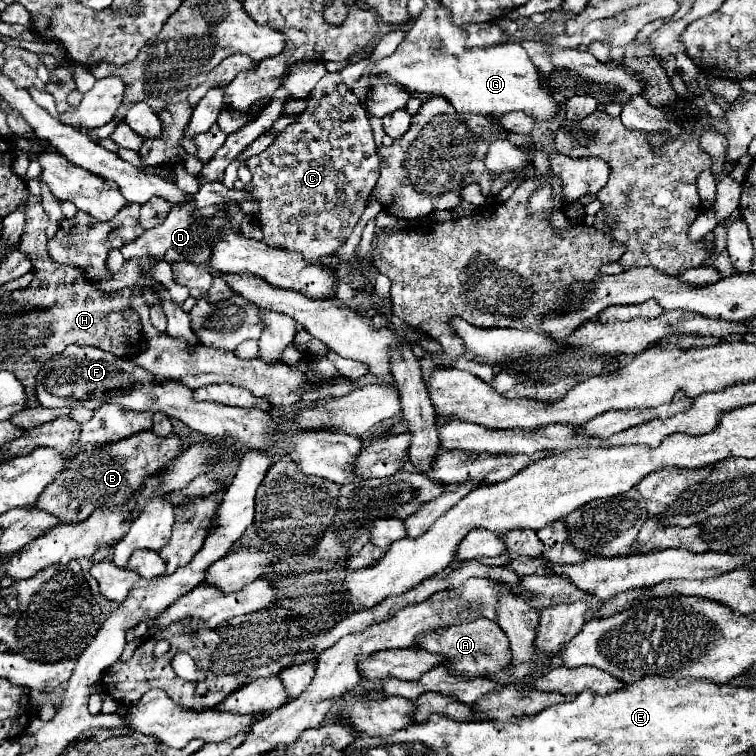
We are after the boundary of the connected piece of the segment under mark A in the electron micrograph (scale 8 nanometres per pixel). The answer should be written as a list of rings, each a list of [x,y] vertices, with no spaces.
[[[478,618],[466,624],[454,624],[452,628],[438,628],[438,632],[422,632],[418,636],[420,650],[444,656],[444,666],[448,672],[460,672],[464,676],[486,676],[490,672],[498,672],[506,664],[510,664],[510,644],[502,628],[494,620]]]

